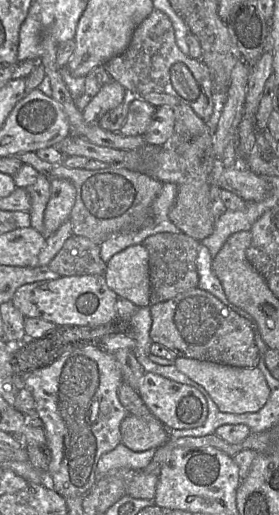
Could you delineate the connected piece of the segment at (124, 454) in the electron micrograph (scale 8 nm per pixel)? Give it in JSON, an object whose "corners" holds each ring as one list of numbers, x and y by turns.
{"corners":[[120,443,113,450,101,456,96,467,96,482,111,470,143,470,152,461,156,449,135,452]]}

